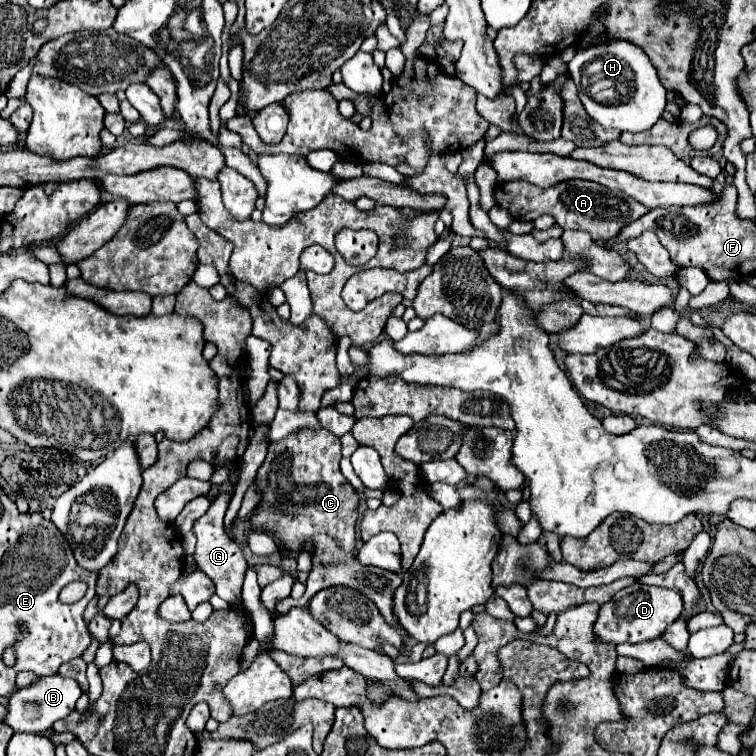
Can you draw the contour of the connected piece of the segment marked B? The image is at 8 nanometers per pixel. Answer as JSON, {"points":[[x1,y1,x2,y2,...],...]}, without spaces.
{"points":[[52,674,52,676,42,676,40,680,32,682,26,688,18,688,10,694,8,706,6,706,6,716,4,716,4,724,8,724,14,732,46,732,48,728,52,728,52,724,60,718,66,718,74,706,76,700,80,698,82,690,80,684,72,678,64,678,60,674]]}

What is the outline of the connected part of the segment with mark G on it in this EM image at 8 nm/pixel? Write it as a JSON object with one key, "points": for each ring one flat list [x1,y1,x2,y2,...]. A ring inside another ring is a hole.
{"points":[[220,494,210,504,210,510,200,520,196,520,192,532,198,538,196,554,194,554,196,562,198,562,198,568,214,582,214,586,218,590,218,596,222,600,226,600,230,606,236,606,236,604,240,604,240,590,242,590,242,582,244,582,244,574,248,570,248,564,242,556,240,546,226,534,226,528,224,528,224,522,222,522,222,518,226,514,226,508,228,508,228,502,230,502,230,496]]}

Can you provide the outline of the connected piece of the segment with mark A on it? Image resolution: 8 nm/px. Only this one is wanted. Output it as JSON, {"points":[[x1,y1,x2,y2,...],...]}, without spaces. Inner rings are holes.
{"points":[[566,180,560,184,554,184,546,190,536,188,534,184,524,182,504,182,496,184,494,188,496,204,512,214,514,220,526,220,532,222,540,218,542,214,550,214,556,218,558,226,564,230,584,230,592,236,594,244,602,248,610,248,612,240,618,236,618,232,628,226,630,222,638,220,648,212,646,206,642,206,638,200,626,196,624,192,610,190,602,184,590,182,590,180]]}

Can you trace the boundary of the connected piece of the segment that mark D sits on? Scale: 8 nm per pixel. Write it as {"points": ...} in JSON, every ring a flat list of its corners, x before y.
{"points":[[640,582,616,592,616,596,600,608,598,620,596,620,596,634,604,642,646,642,658,638,680,614,682,614,682,596,680,592,660,588,660,586,642,586]]}

